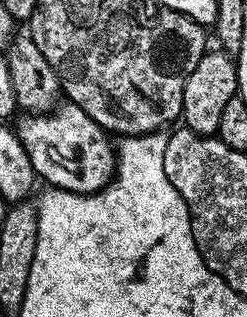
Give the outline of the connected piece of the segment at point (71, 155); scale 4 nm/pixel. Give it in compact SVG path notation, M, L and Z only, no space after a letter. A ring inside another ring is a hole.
M69 100L54 107L49 114L29 114L16 122L18 138L24 144L24 152L28 152L28 160L32 160L32 168L39 179L46 181L50 188L68 190L77 194L95 194L103 190L114 179L116 169L116 146L111 135L102 129L84 108Z

